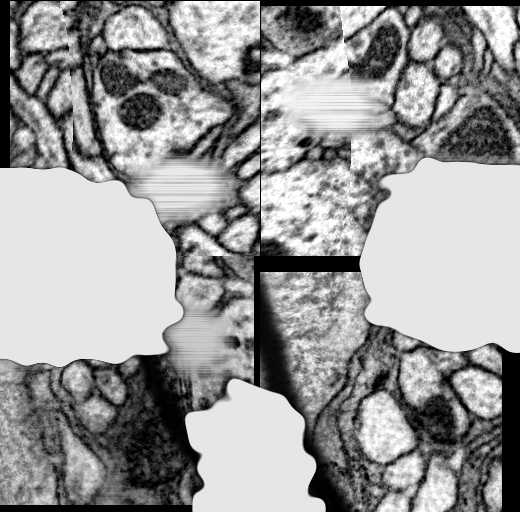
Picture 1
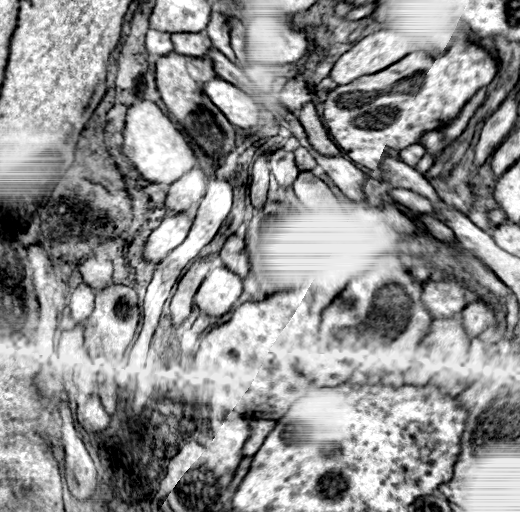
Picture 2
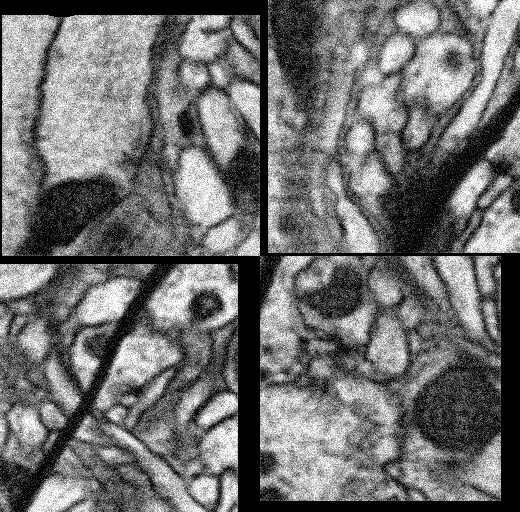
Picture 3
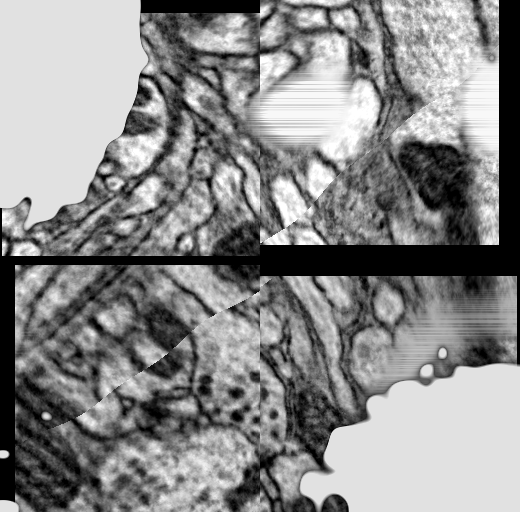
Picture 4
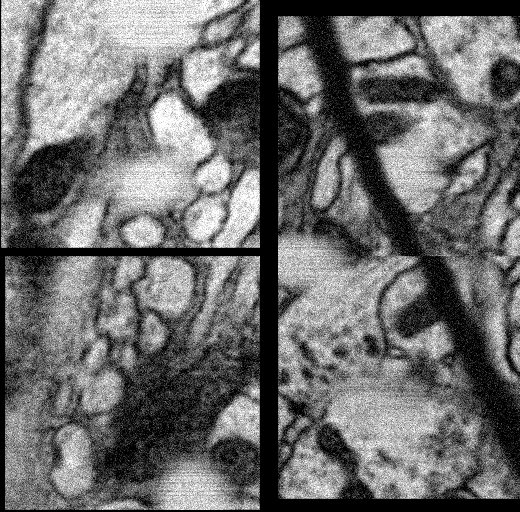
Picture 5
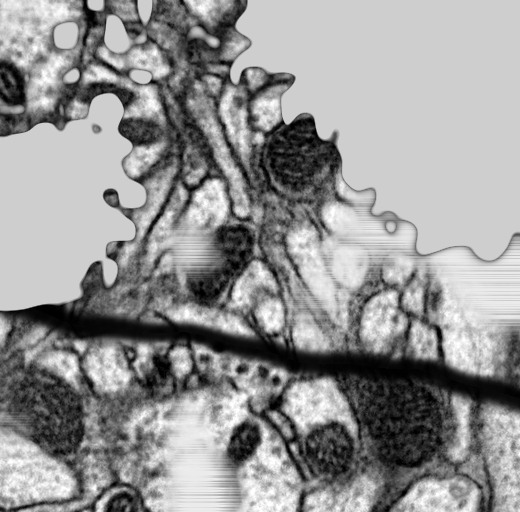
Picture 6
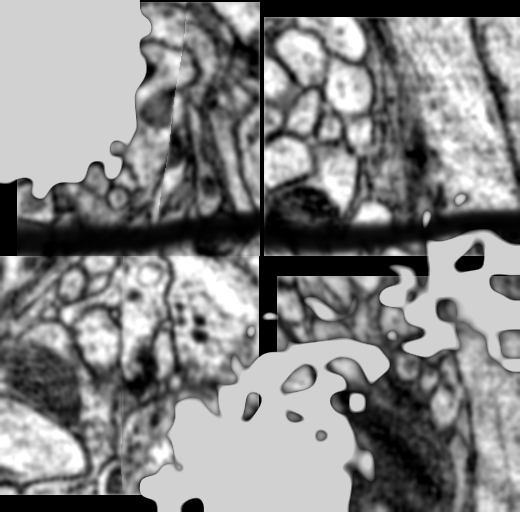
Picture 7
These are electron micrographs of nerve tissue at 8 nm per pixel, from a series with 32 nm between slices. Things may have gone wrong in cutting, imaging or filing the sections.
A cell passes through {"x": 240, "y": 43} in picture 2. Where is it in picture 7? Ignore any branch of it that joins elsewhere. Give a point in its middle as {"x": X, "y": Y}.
{"x": 305, "y": 55}

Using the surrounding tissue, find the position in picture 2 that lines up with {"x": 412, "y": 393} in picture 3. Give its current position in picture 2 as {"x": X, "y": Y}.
{"x": 478, "y": 406}

